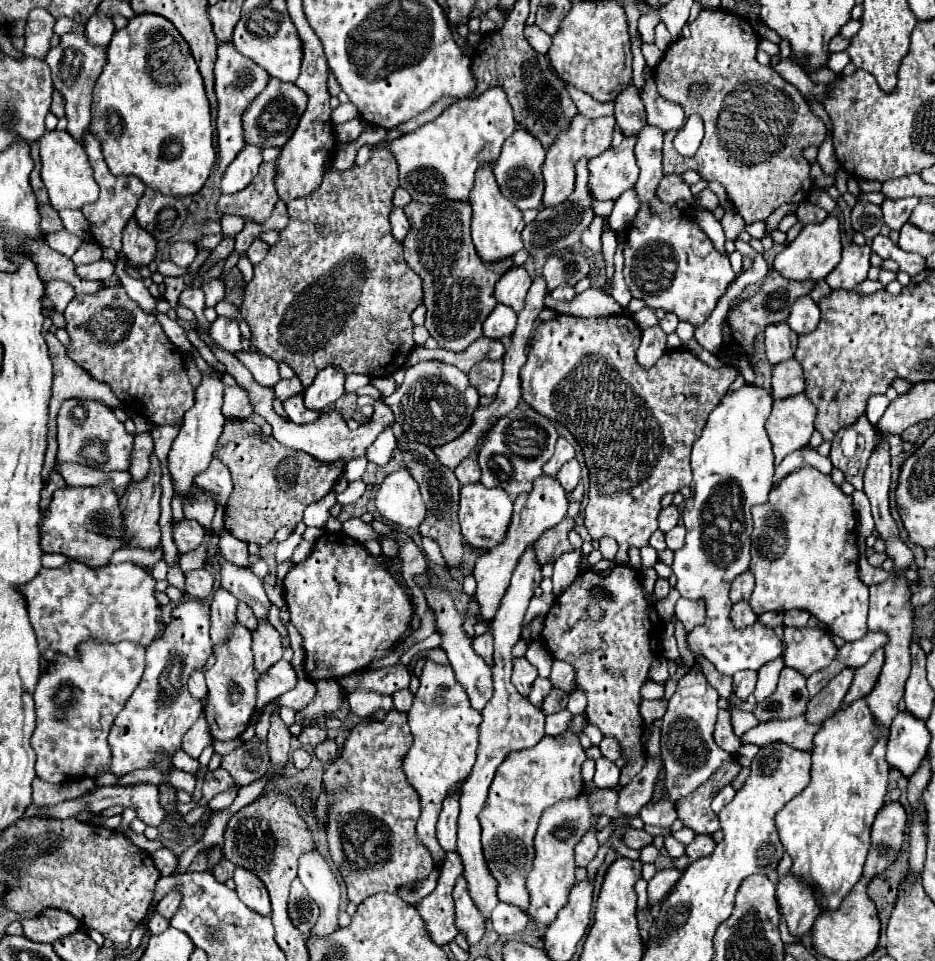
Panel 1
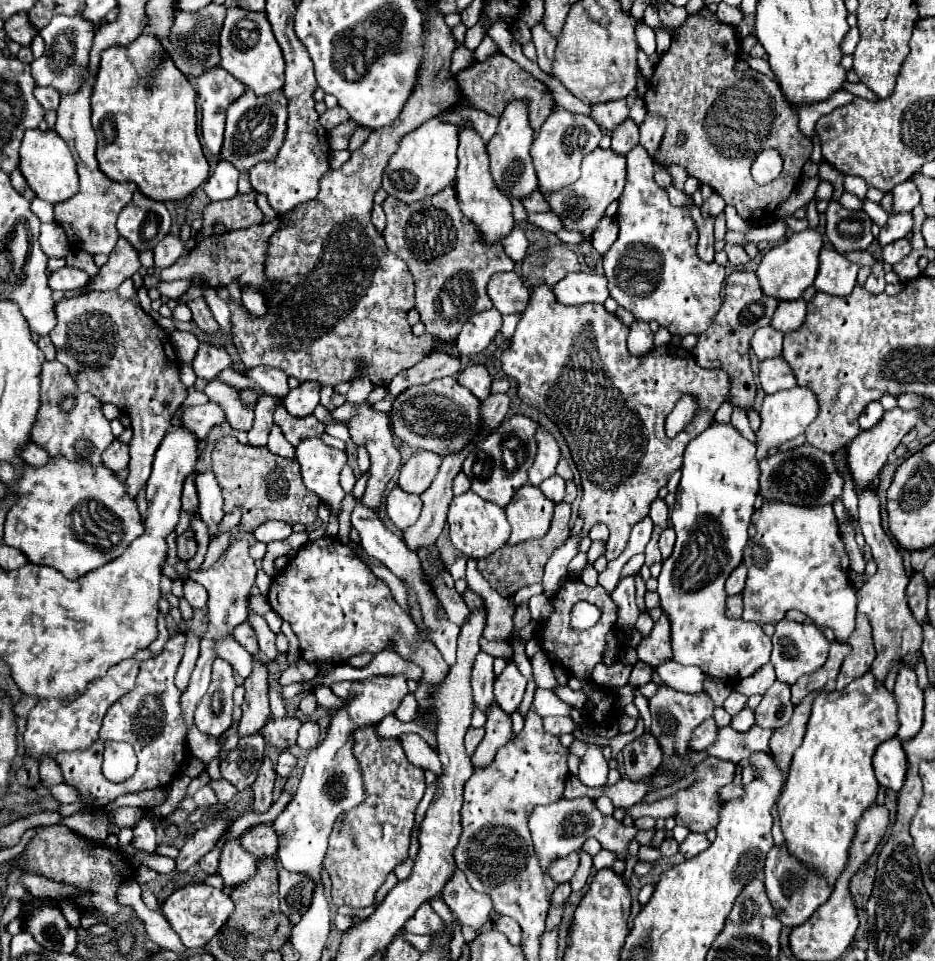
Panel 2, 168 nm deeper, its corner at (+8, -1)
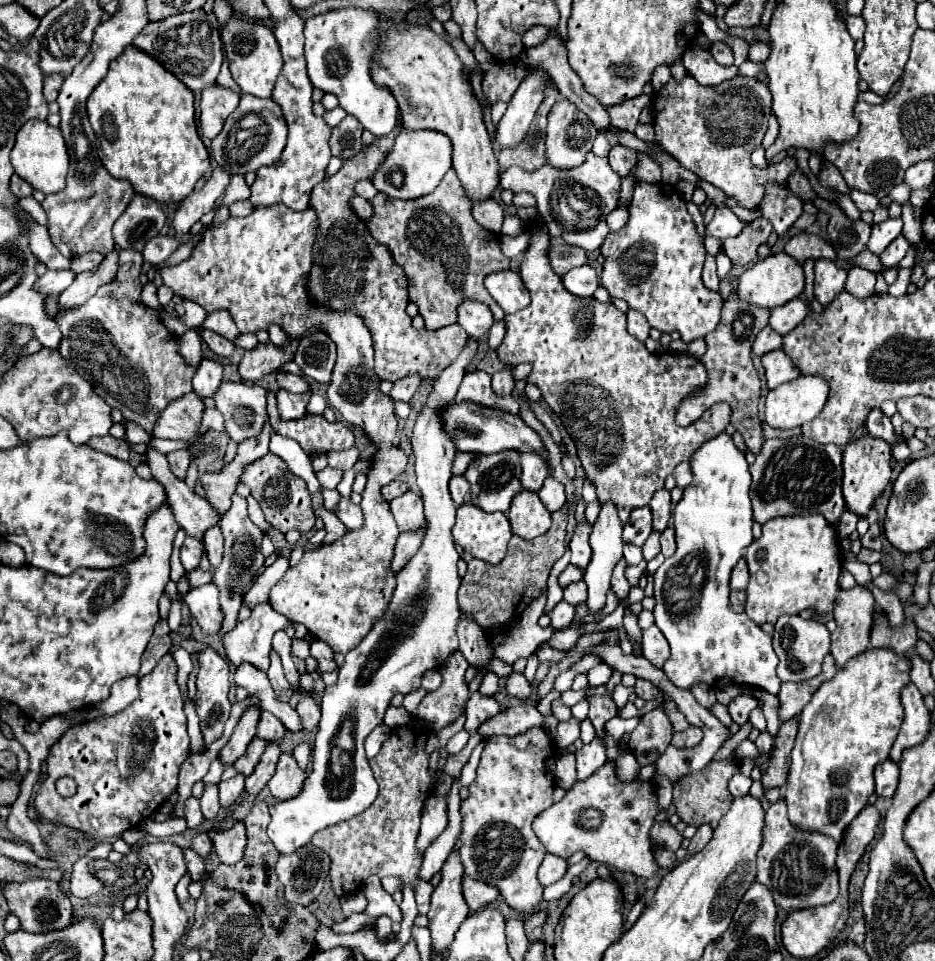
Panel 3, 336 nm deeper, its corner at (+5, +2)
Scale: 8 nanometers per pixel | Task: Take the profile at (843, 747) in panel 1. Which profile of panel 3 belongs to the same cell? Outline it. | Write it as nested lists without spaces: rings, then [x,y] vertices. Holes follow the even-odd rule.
[[[870,648],[868,652],[862,652],[862,654],[854,656],[852,660],[848,660],[848,664],[844,668],[840,668],[832,680],[824,682],[816,690],[812,700],[800,712],[800,730],[798,730],[798,736],[796,736],[796,744],[792,748],[792,764],[790,764],[788,784],[786,784],[786,790],[784,790],[784,800],[786,800],[786,806],[788,806],[788,818],[796,828],[800,828],[804,832],[822,832],[822,834],[834,838],[838,844],[842,842],[848,824],[856,818],[856,814],[868,804],[868,798],[874,794],[874,766],[888,758],[890,748],[892,748],[892,744],[898,736],[898,730],[900,730],[900,724],[902,724],[902,718],[904,718],[904,710],[902,710],[902,704],[900,704],[900,690],[910,682],[908,670],[910,670],[910,662],[908,662],[906,656],[894,654],[890,648]]]

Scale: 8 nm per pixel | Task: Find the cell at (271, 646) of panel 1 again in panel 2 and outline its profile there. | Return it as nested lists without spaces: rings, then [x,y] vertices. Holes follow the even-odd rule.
[[[253,659],[253,663],[255,663],[255,673],[251,673],[251,679],[247,679],[247,683],[243,683],[245,701],[241,705],[243,717],[237,727],[239,737],[259,733],[271,717],[269,707],[267,707],[267,687],[269,687],[267,667],[259,659]]]

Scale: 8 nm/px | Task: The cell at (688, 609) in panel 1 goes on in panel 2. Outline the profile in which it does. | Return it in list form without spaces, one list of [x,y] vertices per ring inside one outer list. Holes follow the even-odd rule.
[[[661,617],[653,631],[639,643],[637,657],[653,669],[671,659],[671,631],[667,631],[667,619]]]

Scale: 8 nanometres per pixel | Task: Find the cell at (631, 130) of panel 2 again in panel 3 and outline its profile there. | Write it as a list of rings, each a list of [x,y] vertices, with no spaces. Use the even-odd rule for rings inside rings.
[[[618,144],[618,146],[614,146],[614,148],[610,150],[608,160],[610,160],[610,166],[624,178],[624,176],[630,172],[630,168],[636,164],[636,156],[638,156],[636,150]]]

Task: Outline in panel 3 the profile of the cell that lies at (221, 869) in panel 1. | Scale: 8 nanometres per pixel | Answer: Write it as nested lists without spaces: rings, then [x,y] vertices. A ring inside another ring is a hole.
[[[198,834],[194,840],[192,840],[192,850],[196,854],[200,854],[202,858],[210,858],[212,854],[212,838],[208,834]]]

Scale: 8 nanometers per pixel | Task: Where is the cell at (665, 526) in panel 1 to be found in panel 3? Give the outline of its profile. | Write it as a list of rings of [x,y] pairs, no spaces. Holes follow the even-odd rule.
[[[658,490],[650,502],[653,522],[652,527],[656,532],[662,532],[668,527],[668,520],[672,514],[672,502],[670,502],[670,492],[668,490]]]

